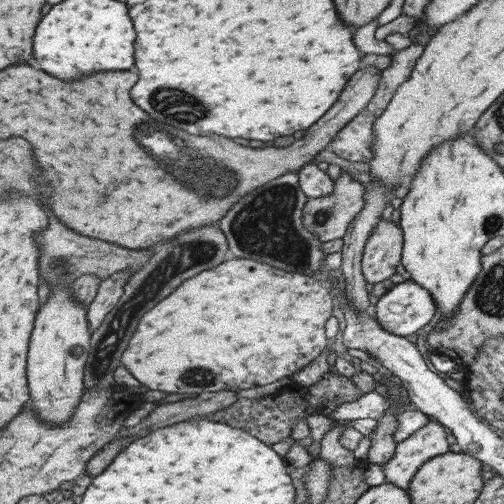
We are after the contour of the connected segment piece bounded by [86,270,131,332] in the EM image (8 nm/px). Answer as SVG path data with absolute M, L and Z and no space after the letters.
M122 270L107 276L99 283L94 300L87 306L86 316L91 332L94 332L102 324L108 312L116 306L118 298L122 296L124 285L130 278L131 270Z

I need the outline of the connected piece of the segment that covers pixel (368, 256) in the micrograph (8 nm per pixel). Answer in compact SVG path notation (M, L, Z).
M380 219L364 246L361 270L370 284L383 282L396 274L403 252L403 232L393 221Z

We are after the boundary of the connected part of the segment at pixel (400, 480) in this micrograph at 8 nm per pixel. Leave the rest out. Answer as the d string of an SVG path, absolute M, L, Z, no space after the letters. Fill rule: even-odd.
M430 419L414 434L399 442L393 457L382 466L387 482L407 489L418 469L427 460L449 451L447 431L444 425Z

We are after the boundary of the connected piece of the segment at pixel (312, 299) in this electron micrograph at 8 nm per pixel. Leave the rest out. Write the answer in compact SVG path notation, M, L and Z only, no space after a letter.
M242 258L226 260L220 266L206 270L202 274L196 274L194 278L182 282L182 286L178 286L174 290L174 294L170 294L168 298L158 302L152 310L148 310L142 316L128 348L124 350L124 366L130 370L130 374L136 380L140 380L150 390L162 390L162 392L174 392L174 394L202 394L202 392L216 392L216 390L236 390L236 388L246 390L246 388L266 386L266 384L272 384L284 377L291 379L292 375L302 371L331 343L324 334L324 324L337 311L337 305L334 303L329 289L310 275L284 272L284 270L272 268L272 266L256 262L256 260L242 260Z

